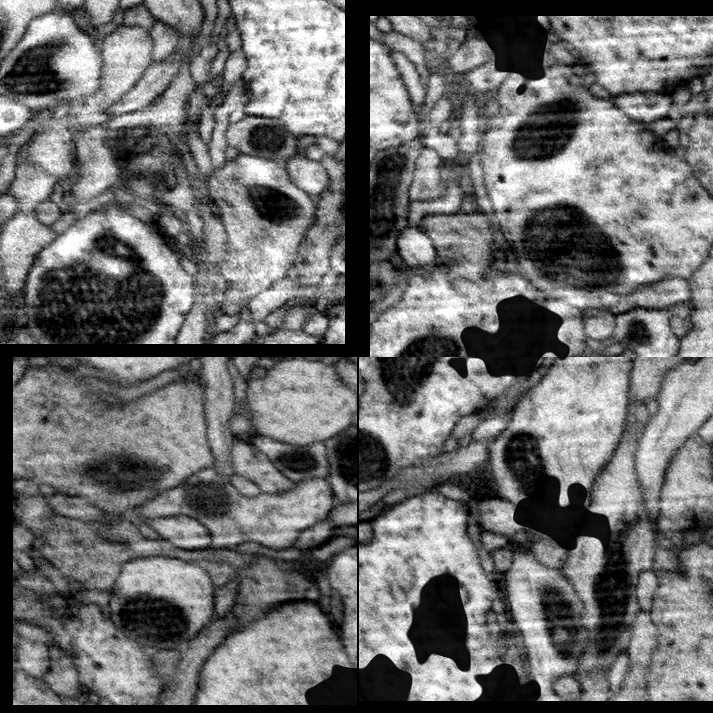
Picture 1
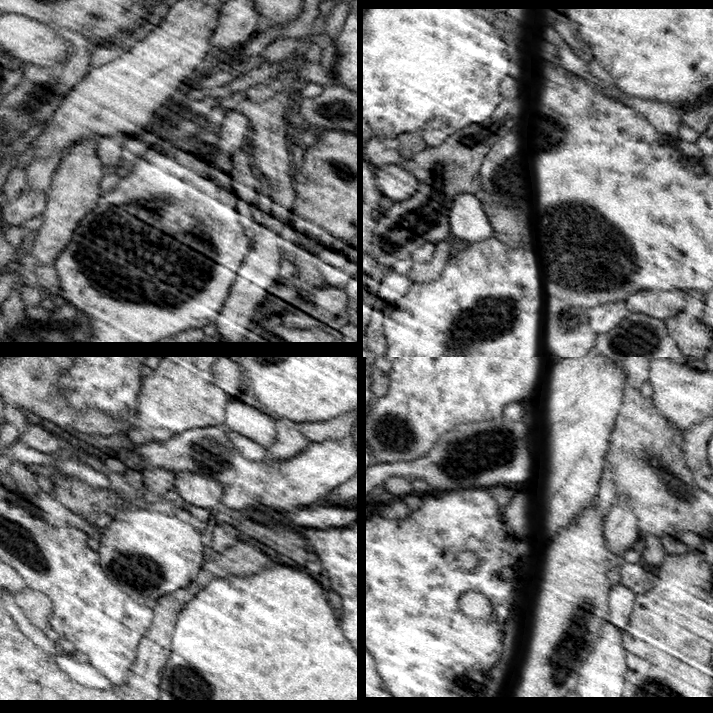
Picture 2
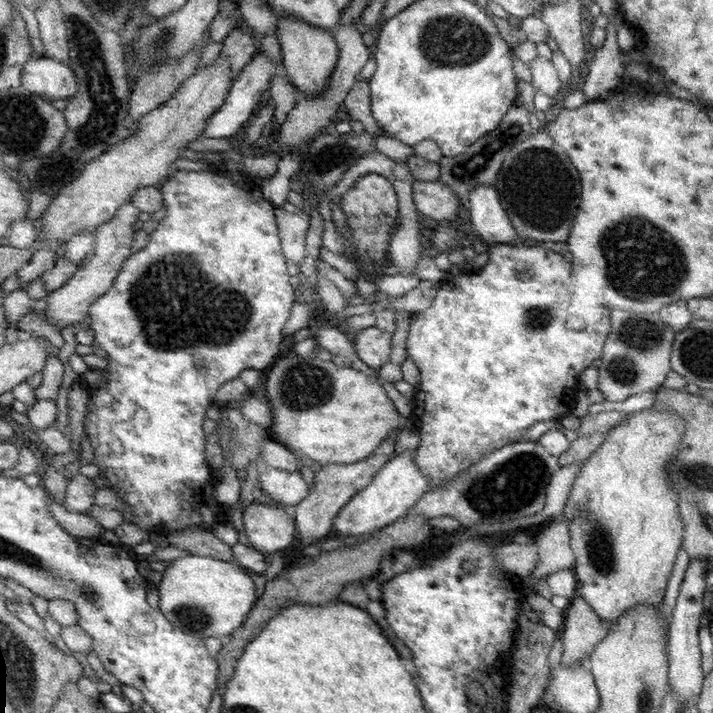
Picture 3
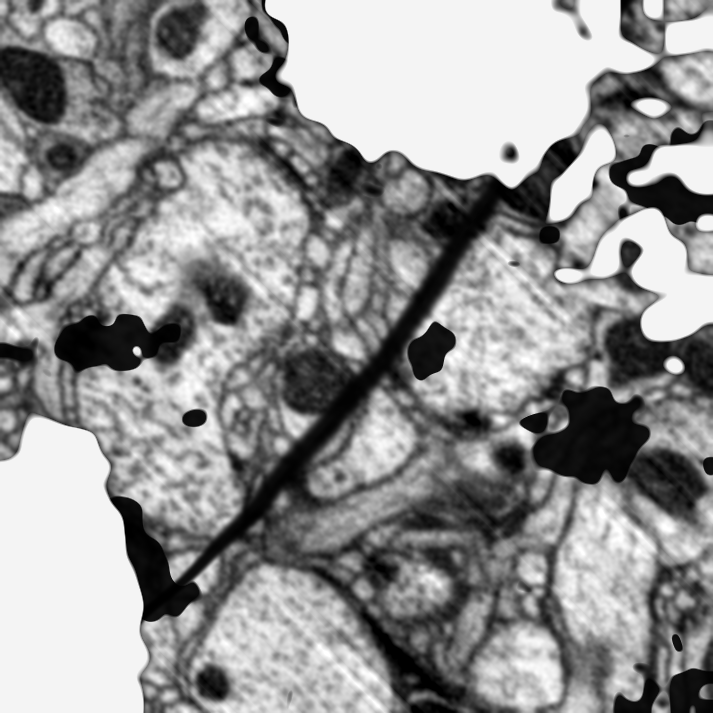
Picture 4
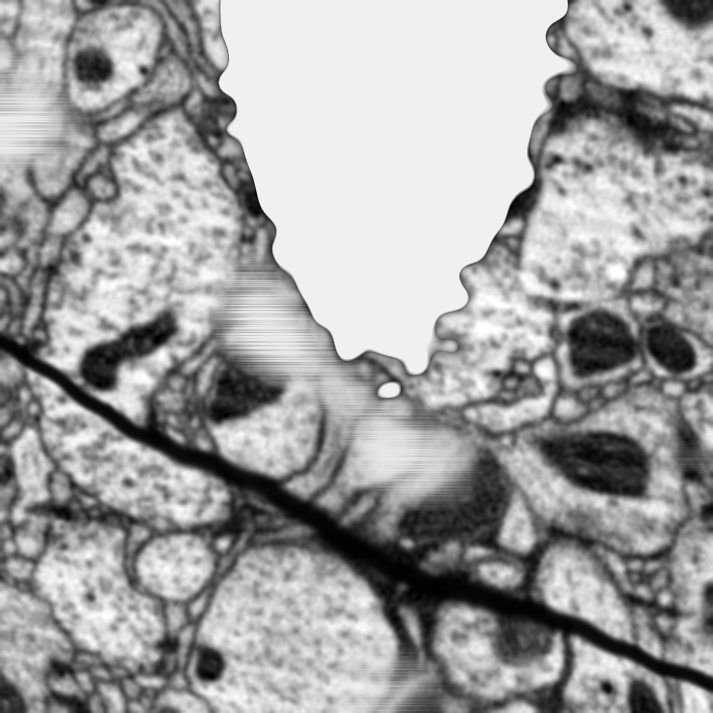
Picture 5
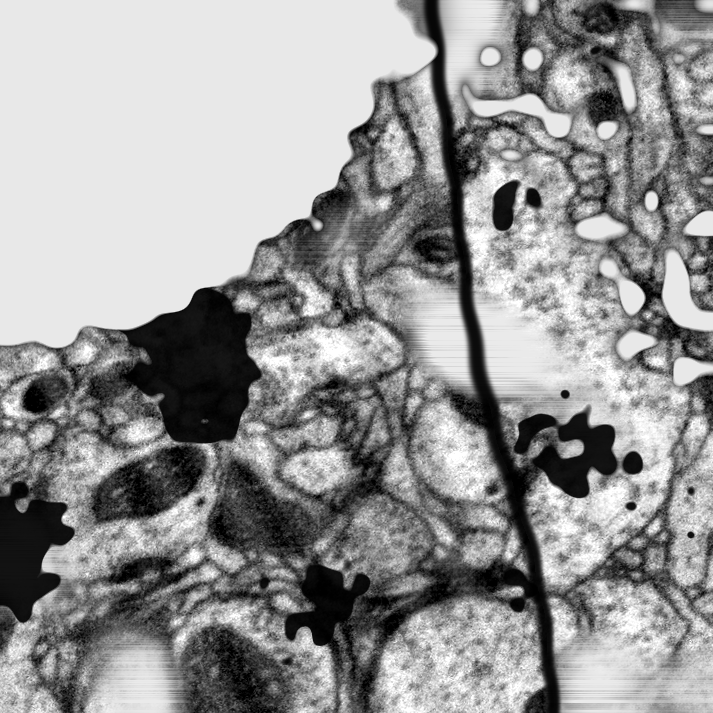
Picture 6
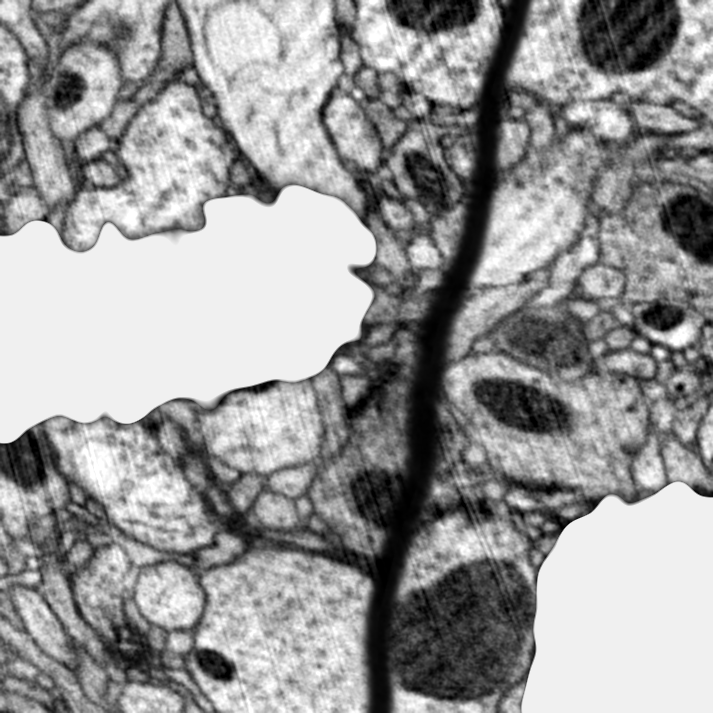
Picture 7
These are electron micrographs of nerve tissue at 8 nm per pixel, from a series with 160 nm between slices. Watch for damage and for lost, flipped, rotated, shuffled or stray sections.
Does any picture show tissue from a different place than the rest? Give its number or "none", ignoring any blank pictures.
none

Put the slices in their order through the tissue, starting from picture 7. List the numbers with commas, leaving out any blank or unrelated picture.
7, 6, 5, 4, 3, 2, 1

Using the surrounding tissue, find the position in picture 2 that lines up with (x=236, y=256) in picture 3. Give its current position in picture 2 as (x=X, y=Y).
(x=194, y=214)

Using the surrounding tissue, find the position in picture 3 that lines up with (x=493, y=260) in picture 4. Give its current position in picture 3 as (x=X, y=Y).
(x=506, y=284)

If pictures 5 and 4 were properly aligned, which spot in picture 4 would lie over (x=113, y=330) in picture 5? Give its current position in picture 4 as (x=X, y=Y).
(x=170, y=316)

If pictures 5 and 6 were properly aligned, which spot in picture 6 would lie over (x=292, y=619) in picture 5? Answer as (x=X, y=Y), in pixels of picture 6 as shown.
(x=460, y=673)

